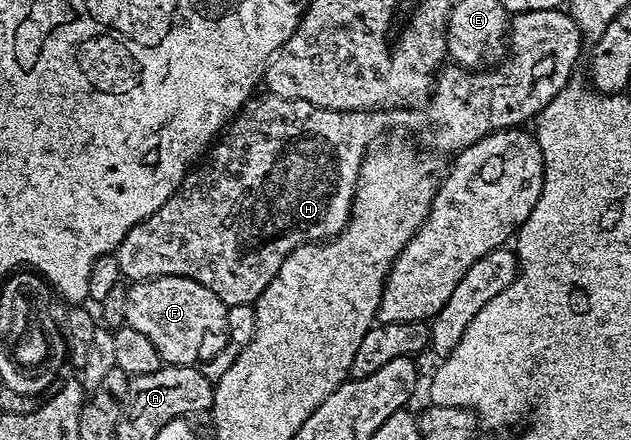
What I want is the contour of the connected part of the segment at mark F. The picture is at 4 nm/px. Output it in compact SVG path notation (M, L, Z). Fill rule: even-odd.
M165 275L137 281L128 284L127 297L126 325L133 327L133 331L141 331L157 347L164 365L195 365L200 360L203 340L218 329L220 332L227 323L227 304L217 299L209 287L201 287L197 279Z

